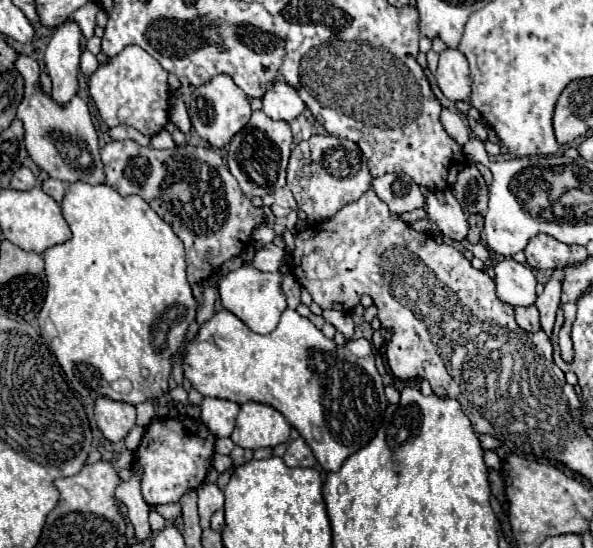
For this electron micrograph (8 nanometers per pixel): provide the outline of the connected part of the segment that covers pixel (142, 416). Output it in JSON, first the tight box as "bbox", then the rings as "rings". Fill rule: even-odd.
{"bbox":[135,401,156,427],"rings":[[[145,401],[135,406],[136,408],[136,425],[147,427],[156,415],[153,403]]]}

